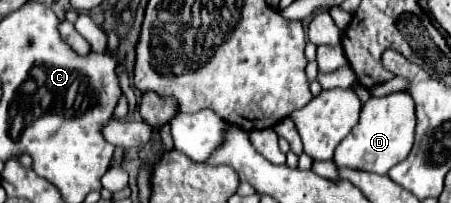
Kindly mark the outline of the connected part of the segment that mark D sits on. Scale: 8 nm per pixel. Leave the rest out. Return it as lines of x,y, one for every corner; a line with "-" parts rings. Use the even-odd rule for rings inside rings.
388,94
382,98
370,98
360,112
360,122
356,124
356,130
340,142
334,154
334,162
338,168
352,168
352,170
364,170
372,174
386,174
394,164
402,162
412,144
414,144
414,100
404,94

